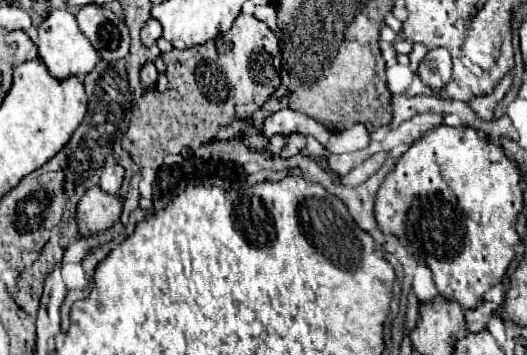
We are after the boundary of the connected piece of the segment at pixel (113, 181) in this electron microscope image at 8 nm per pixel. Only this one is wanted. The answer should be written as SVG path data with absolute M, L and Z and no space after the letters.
M113 165L113 167L105 167L105 169L103 169L99 187L101 187L105 193L115 195L115 193L119 191L121 183L123 183L123 167L121 167L121 165Z

